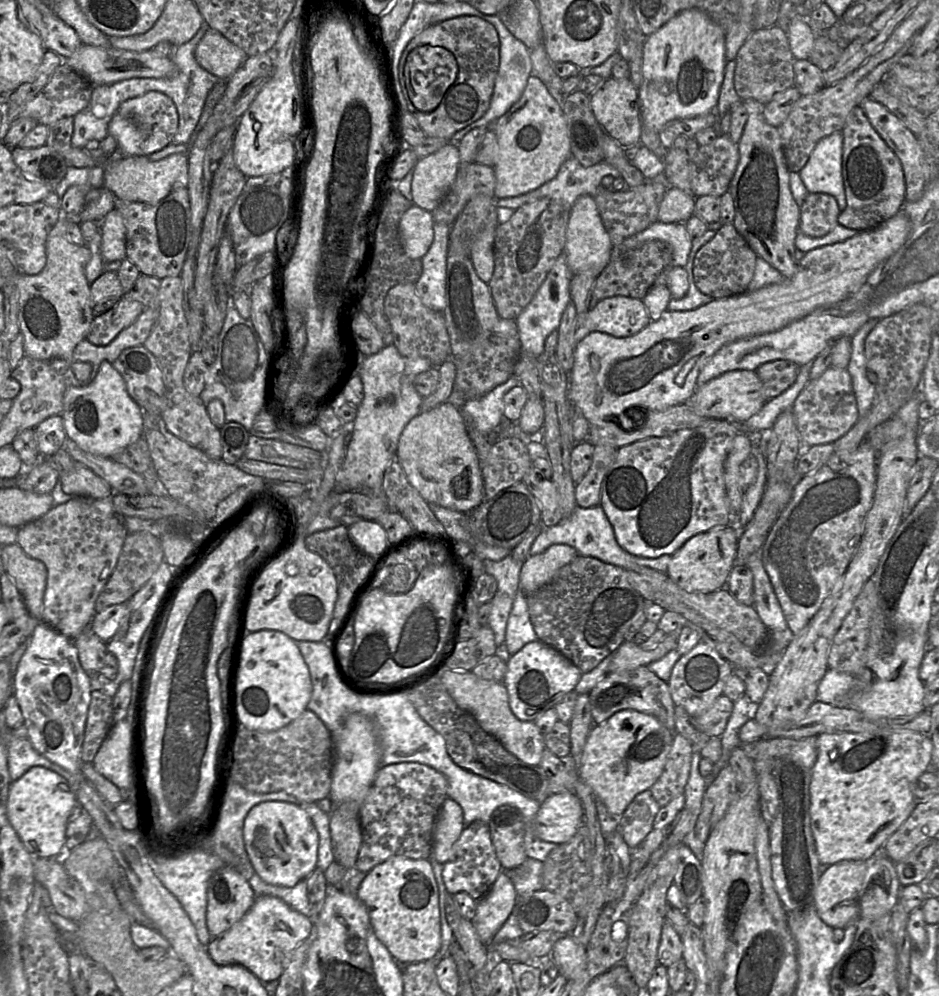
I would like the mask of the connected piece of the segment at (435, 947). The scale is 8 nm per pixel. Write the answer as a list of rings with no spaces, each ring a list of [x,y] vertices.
[[[390,857],[367,873],[356,896],[367,908],[375,935],[400,965],[430,960],[436,956],[441,946],[439,890],[429,859]]]

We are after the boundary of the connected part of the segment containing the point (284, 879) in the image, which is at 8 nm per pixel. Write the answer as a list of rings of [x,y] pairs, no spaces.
[[[267,801],[254,806],[244,820],[243,839],[255,873],[268,884],[293,887],[317,867],[319,835],[302,804]]]

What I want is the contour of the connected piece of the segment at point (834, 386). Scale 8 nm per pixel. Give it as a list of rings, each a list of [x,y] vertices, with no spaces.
[[[829,366],[817,379],[810,380],[791,407],[803,446],[834,443],[860,419],[852,380],[846,368]]]

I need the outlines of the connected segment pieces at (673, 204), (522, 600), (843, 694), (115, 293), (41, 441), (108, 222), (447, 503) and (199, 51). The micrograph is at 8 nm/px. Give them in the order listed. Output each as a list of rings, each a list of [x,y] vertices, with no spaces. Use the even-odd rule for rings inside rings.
[[[668,187],[659,206],[658,222],[685,223],[695,211],[695,197],[676,187]]]
[[[518,590],[506,626],[504,643],[511,656],[525,644],[538,640],[533,628],[527,606],[527,596]]]
[[[827,669],[818,685],[816,701],[847,707],[846,700],[856,683],[856,678],[848,673]]]
[[[118,271],[102,273],[90,287],[92,308],[95,316],[113,308],[125,295]]]
[[[61,415],[46,418],[34,430],[42,458],[51,458],[60,448],[65,446],[66,431]]]
[[[116,209],[110,211],[100,223],[101,254],[104,262],[123,261],[126,256],[126,227]]]
[[[446,401],[433,409],[420,412],[403,429],[396,450],[410,484],[429,504],[468,513],[484,500],[481,462],[468,435],[461,408]]]
[[[213,28],[207,30],[195,49],[198,64],[221,80],[230,78],[247,57],[240,47]]]

